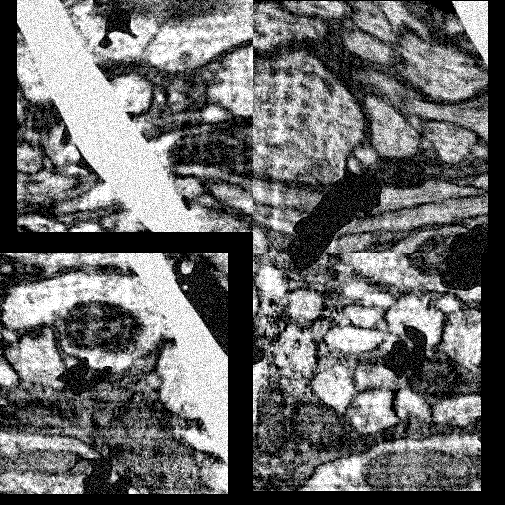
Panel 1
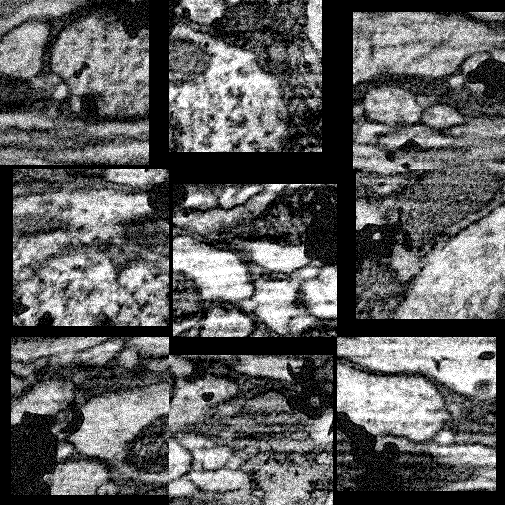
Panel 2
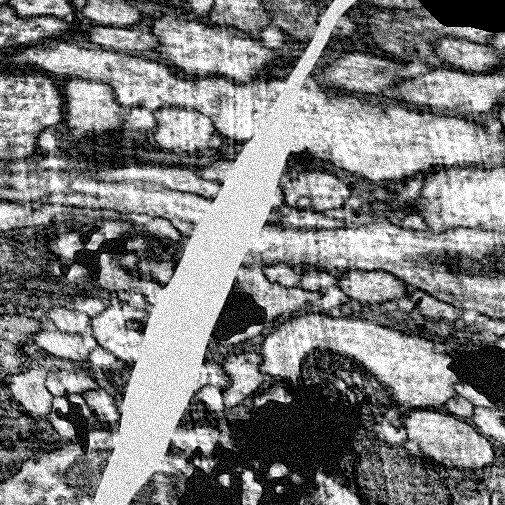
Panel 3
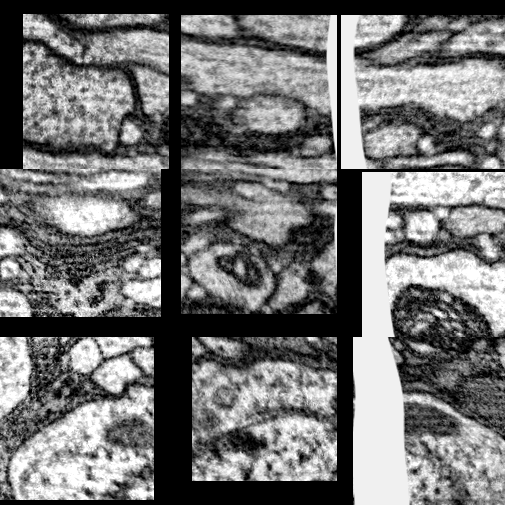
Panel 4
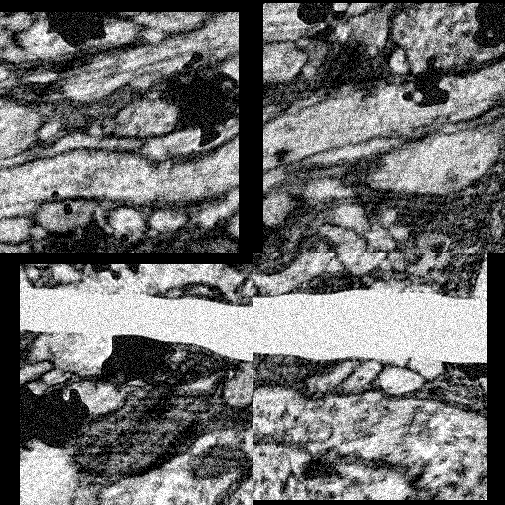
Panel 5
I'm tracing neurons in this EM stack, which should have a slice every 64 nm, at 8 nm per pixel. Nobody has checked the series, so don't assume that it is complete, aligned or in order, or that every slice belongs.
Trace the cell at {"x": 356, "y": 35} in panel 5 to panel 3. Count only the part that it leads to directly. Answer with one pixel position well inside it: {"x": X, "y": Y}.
{"x": 89, "y": 108}

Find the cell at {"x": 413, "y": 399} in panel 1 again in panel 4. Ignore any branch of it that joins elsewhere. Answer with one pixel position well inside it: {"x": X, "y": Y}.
{"x": 148, "y": 359}

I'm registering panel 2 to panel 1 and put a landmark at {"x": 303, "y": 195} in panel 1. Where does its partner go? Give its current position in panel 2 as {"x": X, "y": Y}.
{"x": 110, "y": 126}

